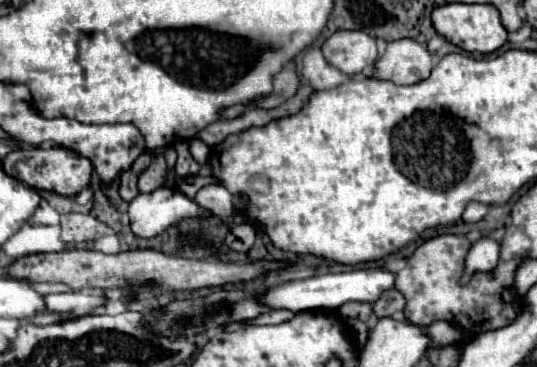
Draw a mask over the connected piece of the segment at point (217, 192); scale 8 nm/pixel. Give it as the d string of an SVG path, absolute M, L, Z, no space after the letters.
M203 186L197 196L195 202L201 202L203 208L211 210L217 218L221 218L223 224L233 226L233 196L223 188L223 186Z

